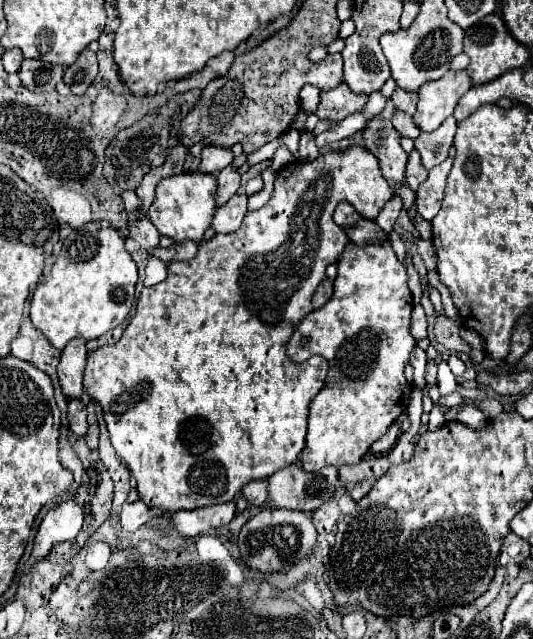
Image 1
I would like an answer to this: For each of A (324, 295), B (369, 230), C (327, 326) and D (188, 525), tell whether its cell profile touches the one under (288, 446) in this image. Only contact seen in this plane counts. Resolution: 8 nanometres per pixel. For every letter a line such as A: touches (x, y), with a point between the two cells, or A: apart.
A: touches (313, 293)
B: touches (346, 234)
C: touches (318, 391)
D: touches (203, 506)

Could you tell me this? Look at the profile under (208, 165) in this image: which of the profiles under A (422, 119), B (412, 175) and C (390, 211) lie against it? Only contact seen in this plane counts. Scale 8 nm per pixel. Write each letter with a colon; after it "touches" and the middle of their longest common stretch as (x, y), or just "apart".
A: apart
B: apart
C: apart

